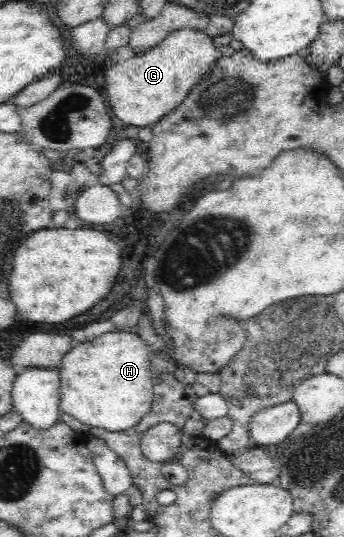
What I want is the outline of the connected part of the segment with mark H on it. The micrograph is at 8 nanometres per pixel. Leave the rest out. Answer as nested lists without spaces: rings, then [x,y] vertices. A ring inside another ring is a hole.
[[[106,332],[67,352],[58,368],[61,377],[59,409],[88,426],[120,432],[136,426],[154,400],[148,346],[130,332]]]

